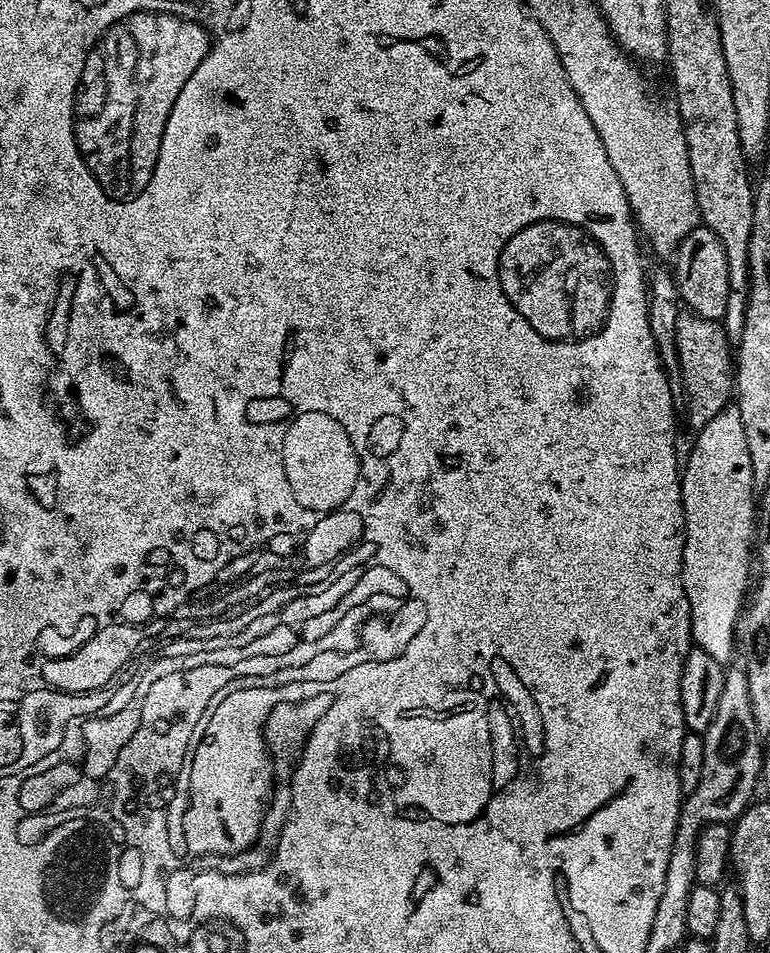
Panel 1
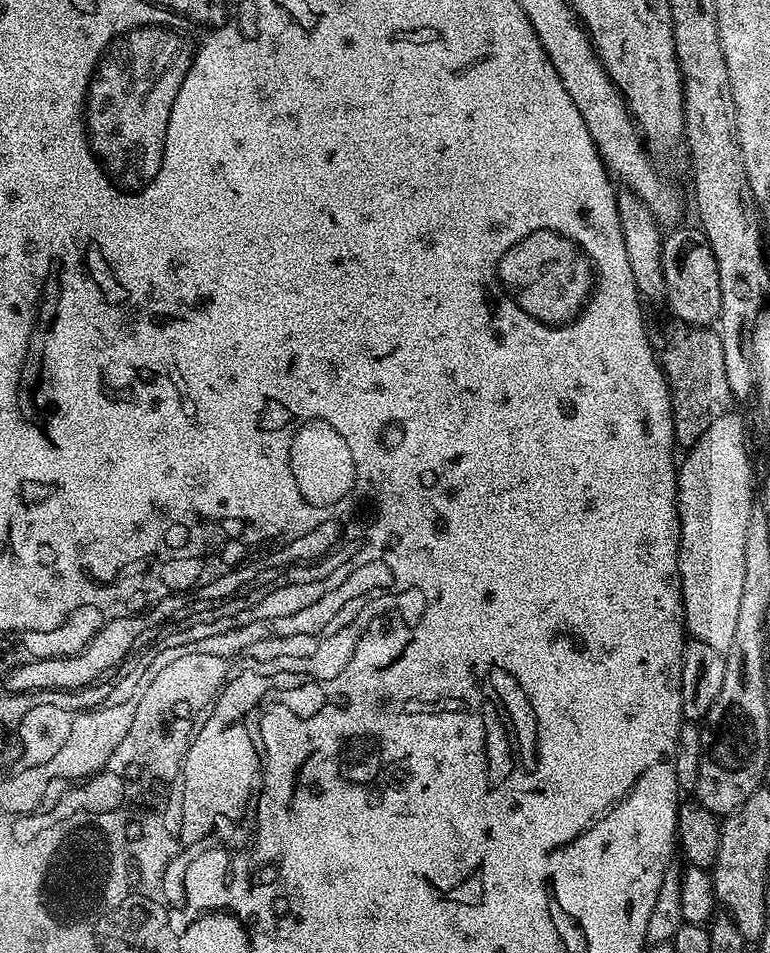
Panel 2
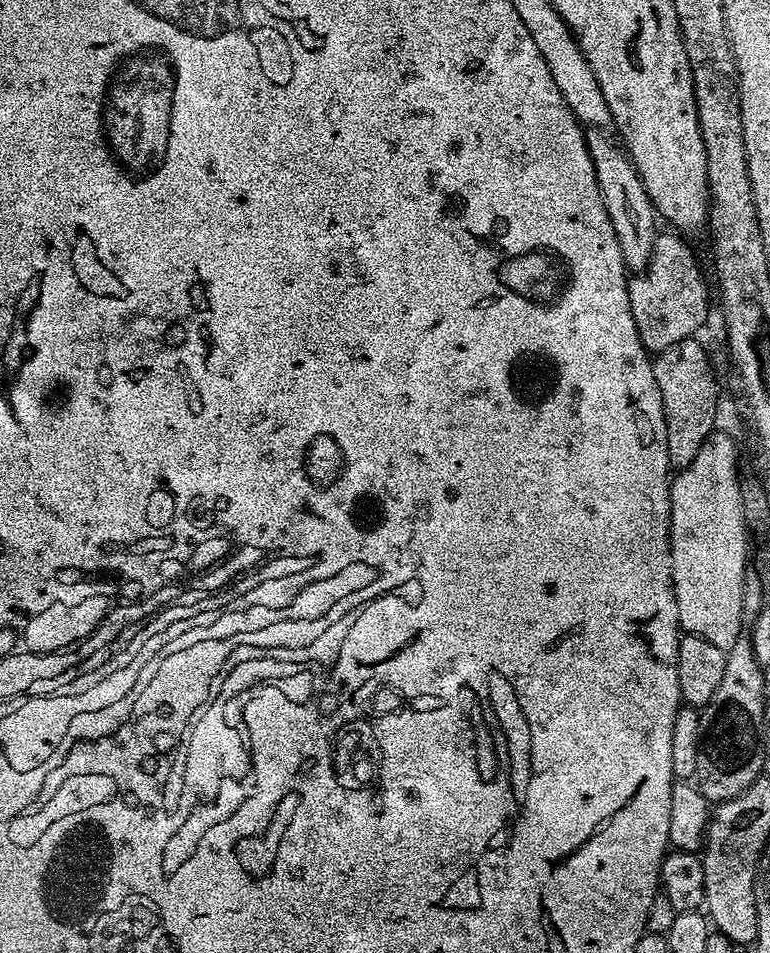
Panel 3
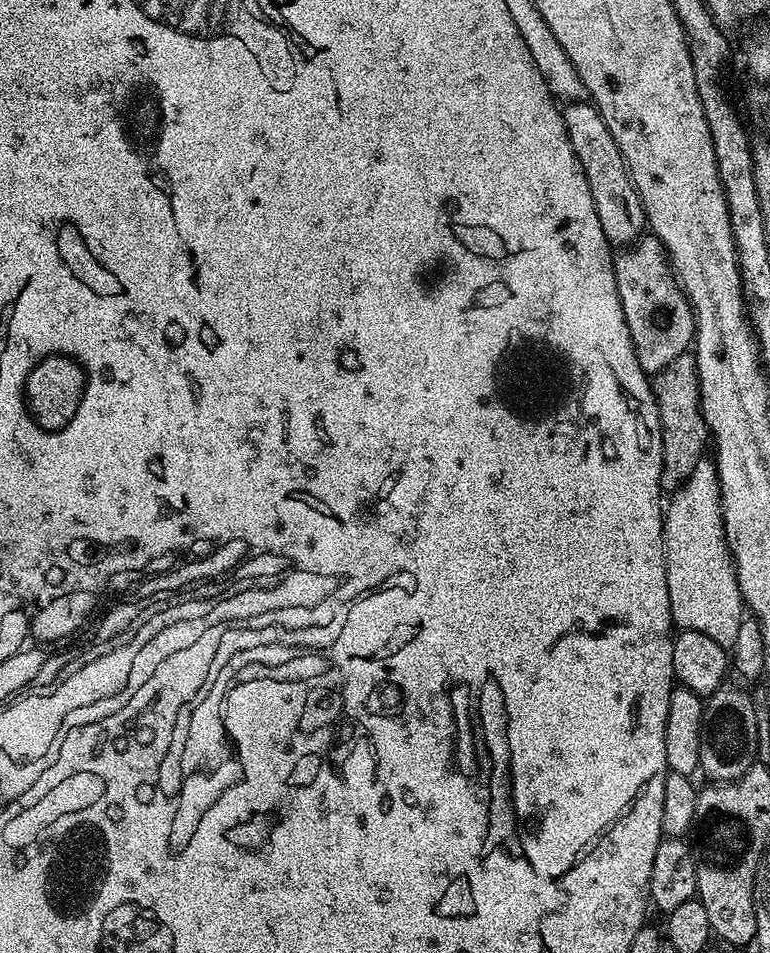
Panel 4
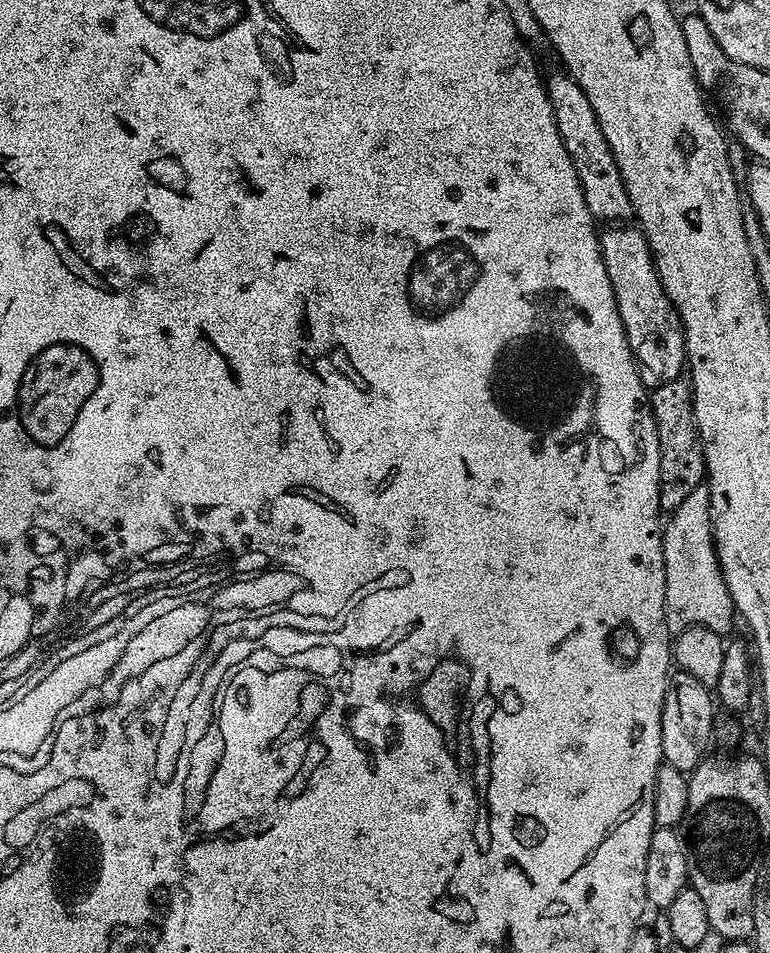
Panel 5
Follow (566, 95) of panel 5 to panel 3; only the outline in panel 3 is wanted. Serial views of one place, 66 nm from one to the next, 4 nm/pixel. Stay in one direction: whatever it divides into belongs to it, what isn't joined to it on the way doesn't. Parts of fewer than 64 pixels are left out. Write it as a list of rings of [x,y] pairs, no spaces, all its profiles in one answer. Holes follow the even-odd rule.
[[[589,127],[585,131],[584,141],[590,154],[590,162],[594,162],[594,174],[598,178],[598,190],[602,194],[606,214],[614,226],[614,234],[618,234],[618,250],[622,250],[624,267],[629,273],[639,274],[650,262],[650,254],[658,235],[658,217],[632,160],[608,134],[607,131]]]

